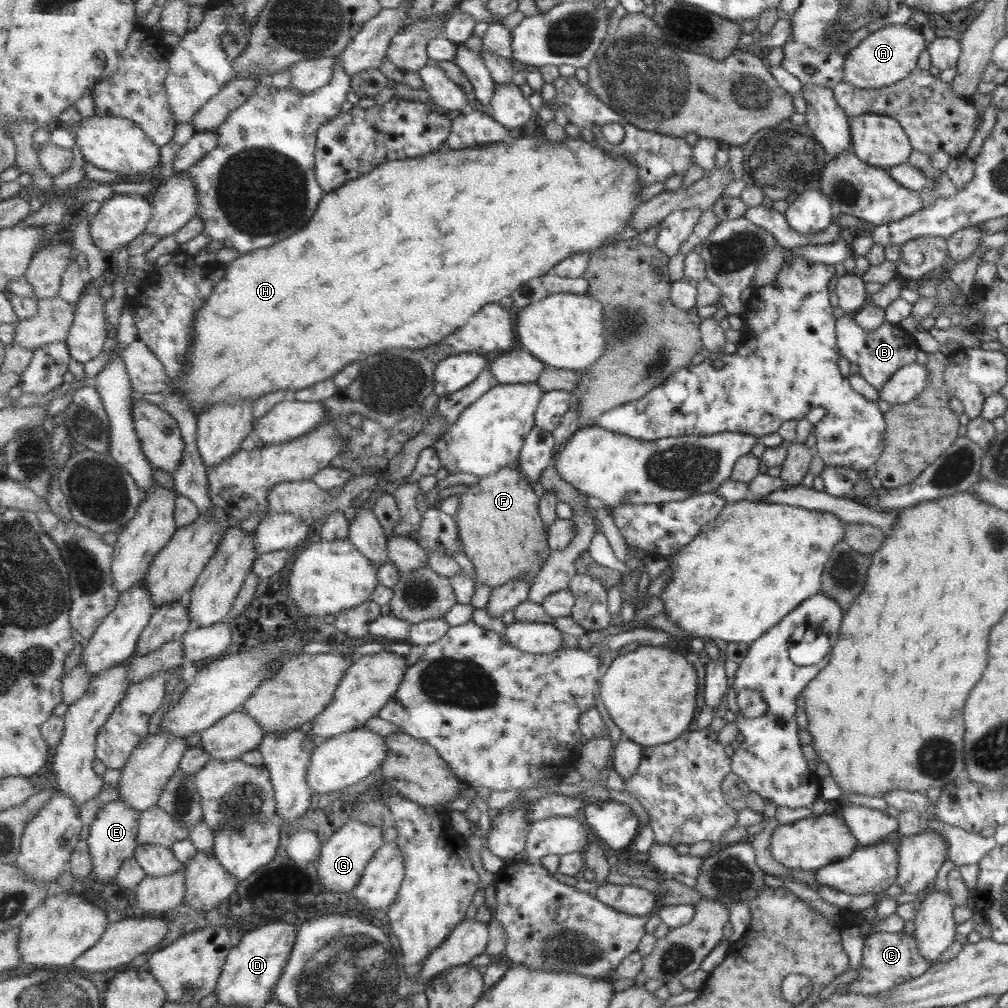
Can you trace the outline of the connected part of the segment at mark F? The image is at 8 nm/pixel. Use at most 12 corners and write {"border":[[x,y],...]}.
{"border":[[521,465],[479,478],[456,516],[494,589],[554,551]]}

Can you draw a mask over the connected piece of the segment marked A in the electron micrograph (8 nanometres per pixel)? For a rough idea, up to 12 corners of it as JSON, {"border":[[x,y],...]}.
{"border":[[886,25],[846,55],[843,81],[879,89],[927,50],[921,30]]}

